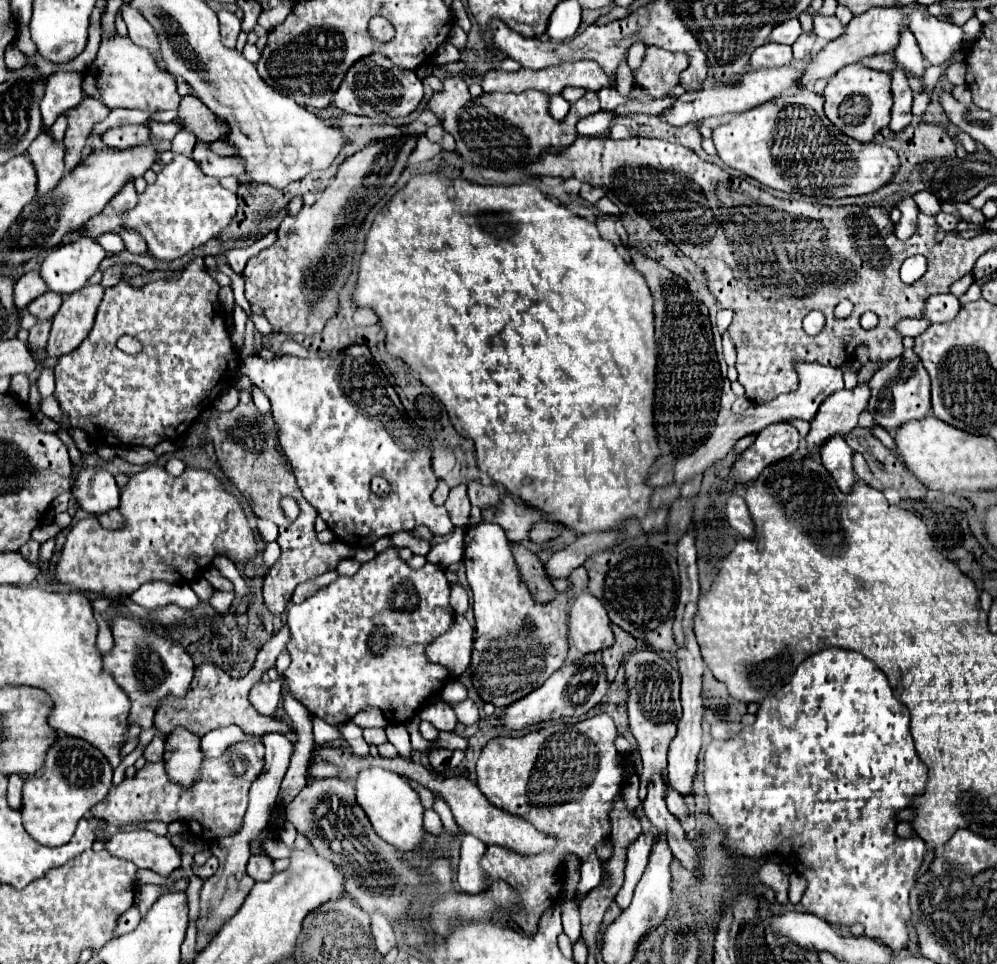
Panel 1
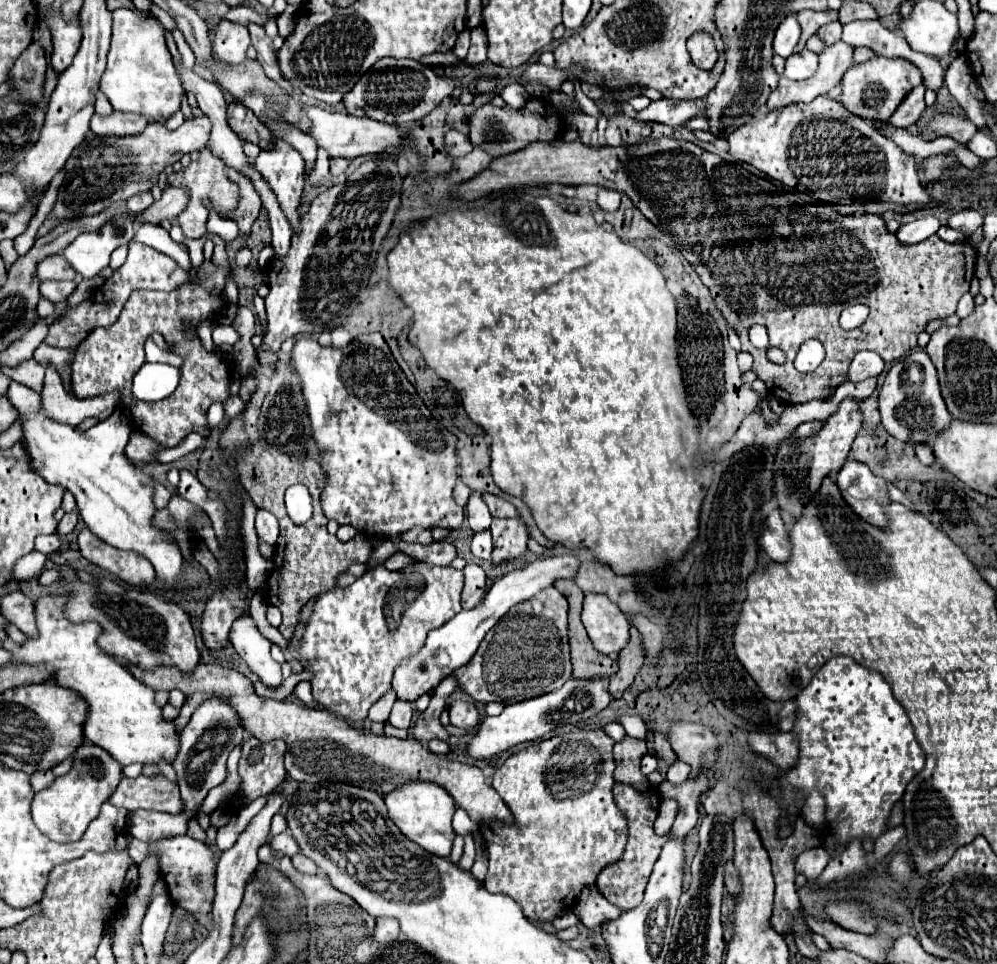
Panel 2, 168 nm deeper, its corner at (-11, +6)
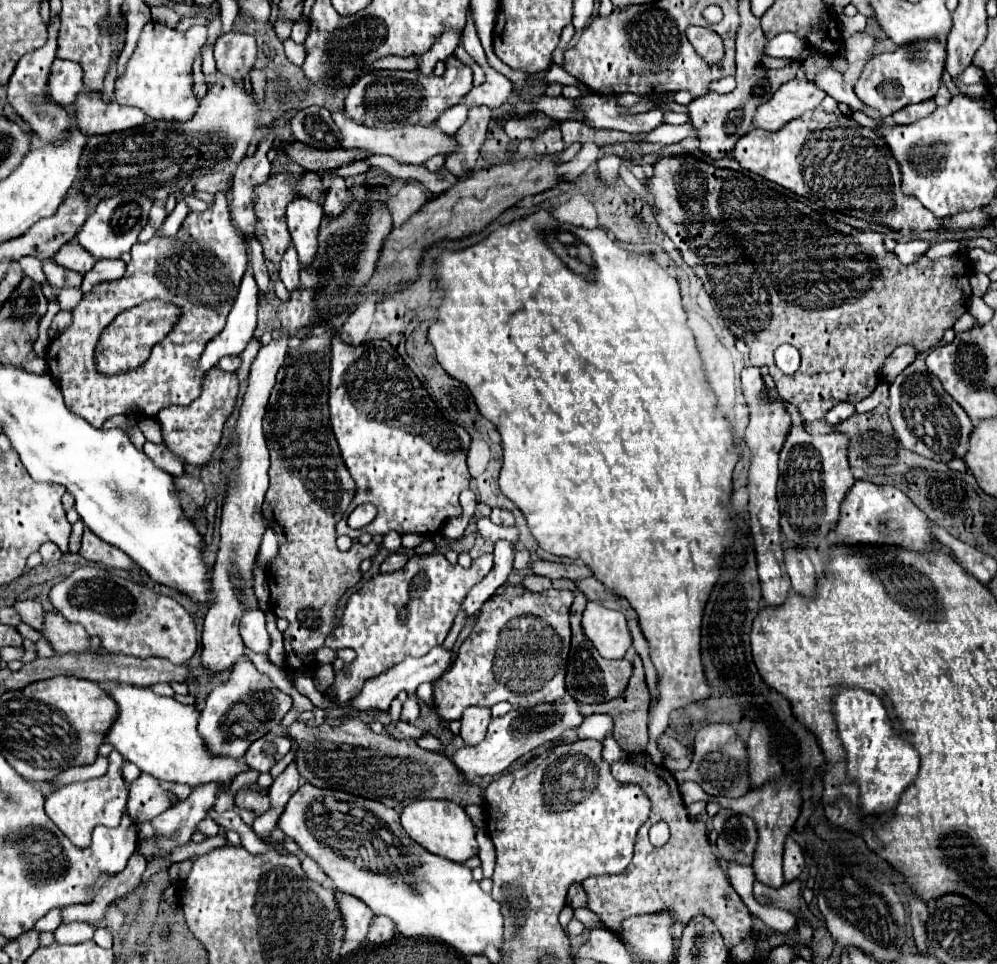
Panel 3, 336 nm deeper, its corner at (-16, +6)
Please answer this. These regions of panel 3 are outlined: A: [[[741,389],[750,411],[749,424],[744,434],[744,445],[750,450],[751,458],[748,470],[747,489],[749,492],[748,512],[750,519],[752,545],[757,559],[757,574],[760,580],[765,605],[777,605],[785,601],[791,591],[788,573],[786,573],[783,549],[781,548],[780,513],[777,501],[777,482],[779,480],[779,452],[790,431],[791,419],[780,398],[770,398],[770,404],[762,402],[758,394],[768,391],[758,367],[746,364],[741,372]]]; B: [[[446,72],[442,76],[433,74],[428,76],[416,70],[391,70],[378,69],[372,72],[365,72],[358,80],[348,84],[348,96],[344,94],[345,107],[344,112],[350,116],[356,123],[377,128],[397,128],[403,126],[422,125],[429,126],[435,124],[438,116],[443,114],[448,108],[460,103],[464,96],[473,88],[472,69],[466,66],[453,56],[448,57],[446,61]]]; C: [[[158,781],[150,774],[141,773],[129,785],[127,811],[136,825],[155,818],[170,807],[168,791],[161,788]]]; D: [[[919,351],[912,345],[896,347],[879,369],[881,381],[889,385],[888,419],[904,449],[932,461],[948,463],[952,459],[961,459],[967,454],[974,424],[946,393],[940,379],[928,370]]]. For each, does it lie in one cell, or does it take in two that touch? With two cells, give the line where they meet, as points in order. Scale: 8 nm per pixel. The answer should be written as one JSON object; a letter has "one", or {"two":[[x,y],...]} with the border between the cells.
{"A":"one","B":"one","C":"one","D":{"two":[[917,354],[911,364],[889,385]]}}

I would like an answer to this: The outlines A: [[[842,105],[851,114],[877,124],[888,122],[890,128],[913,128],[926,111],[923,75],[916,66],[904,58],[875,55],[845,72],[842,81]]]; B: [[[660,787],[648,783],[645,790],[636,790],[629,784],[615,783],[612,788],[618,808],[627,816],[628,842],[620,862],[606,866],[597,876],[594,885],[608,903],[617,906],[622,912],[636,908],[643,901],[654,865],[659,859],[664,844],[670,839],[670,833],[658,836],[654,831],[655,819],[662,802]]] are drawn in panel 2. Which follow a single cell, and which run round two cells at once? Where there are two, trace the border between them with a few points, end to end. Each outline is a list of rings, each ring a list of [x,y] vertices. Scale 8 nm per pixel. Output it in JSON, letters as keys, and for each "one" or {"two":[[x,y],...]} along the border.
{"A":{"two":[[923,85],[917,85],[904,96],[888,117],[888,121]]},"B":"one"}

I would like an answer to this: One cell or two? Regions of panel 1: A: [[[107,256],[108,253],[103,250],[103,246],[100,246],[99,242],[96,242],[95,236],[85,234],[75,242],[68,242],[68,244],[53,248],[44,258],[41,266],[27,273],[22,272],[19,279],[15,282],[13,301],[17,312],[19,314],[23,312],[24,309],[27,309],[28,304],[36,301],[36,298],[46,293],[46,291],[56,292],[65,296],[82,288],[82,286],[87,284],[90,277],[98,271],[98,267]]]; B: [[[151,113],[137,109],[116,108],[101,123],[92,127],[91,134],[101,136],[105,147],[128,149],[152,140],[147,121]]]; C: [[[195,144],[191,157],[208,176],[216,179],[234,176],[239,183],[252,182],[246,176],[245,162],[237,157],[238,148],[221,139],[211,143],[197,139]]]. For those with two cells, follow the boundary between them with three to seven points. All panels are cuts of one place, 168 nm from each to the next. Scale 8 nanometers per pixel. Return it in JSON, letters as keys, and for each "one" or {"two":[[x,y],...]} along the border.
{"A":{"two":[[37,268],[39,276],[48,290]]},"B":{"two":[[146,125],[144,123],[120,124],[110,127],[102,136]]},"C":{"two":[[209,143],[207,148],[211,152],[236,156]]}}

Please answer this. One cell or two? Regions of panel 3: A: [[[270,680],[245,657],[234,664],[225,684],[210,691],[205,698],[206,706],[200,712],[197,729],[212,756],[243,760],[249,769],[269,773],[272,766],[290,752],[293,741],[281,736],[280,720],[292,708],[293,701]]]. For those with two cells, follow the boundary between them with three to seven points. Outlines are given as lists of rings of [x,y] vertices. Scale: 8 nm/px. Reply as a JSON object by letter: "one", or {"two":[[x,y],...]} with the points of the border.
{"A":{"two":[[280,735],[269,732],[259,737],[247,748],[242,759]]}}

